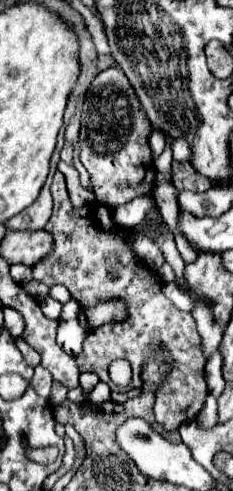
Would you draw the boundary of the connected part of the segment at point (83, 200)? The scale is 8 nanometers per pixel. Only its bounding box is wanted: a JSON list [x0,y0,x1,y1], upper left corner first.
[59,162,95,206]

